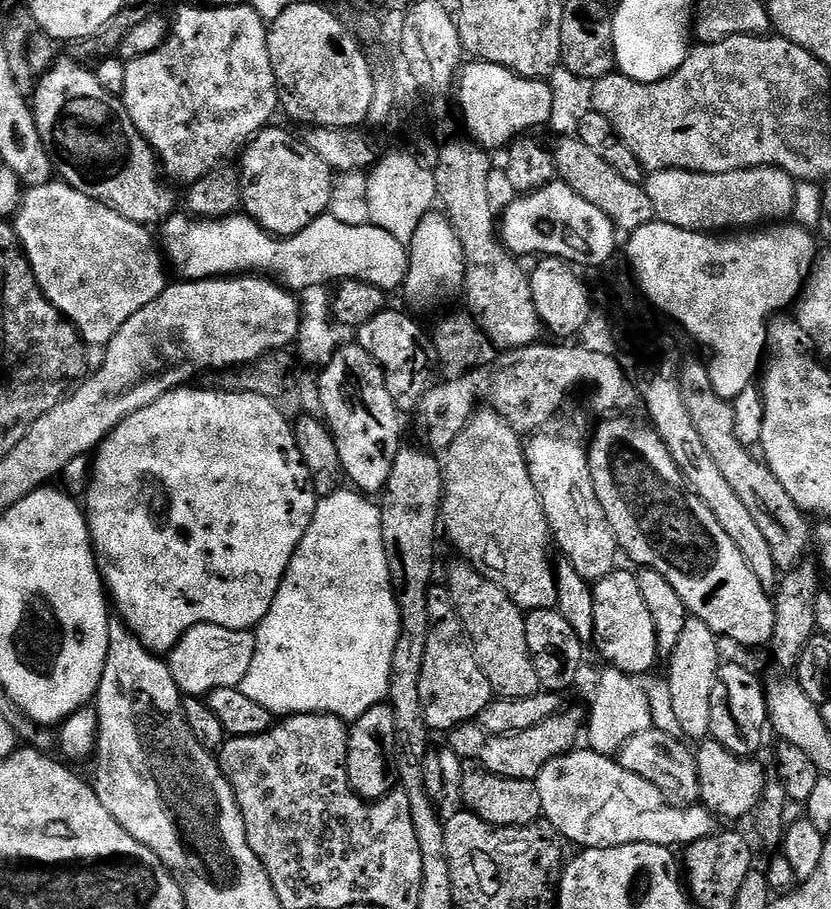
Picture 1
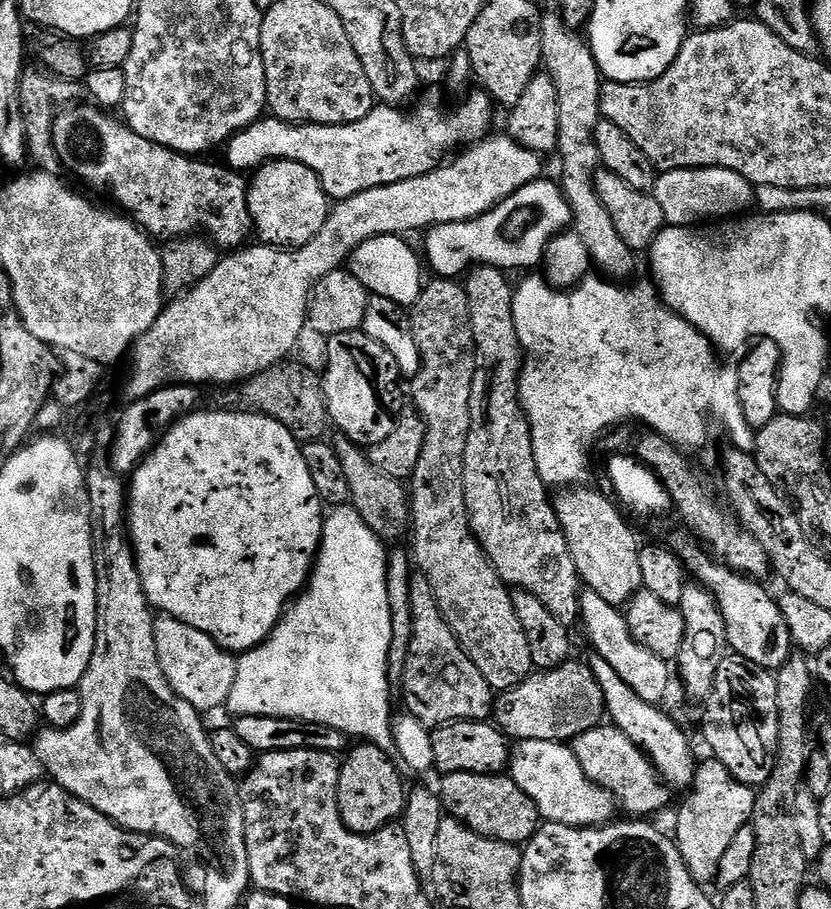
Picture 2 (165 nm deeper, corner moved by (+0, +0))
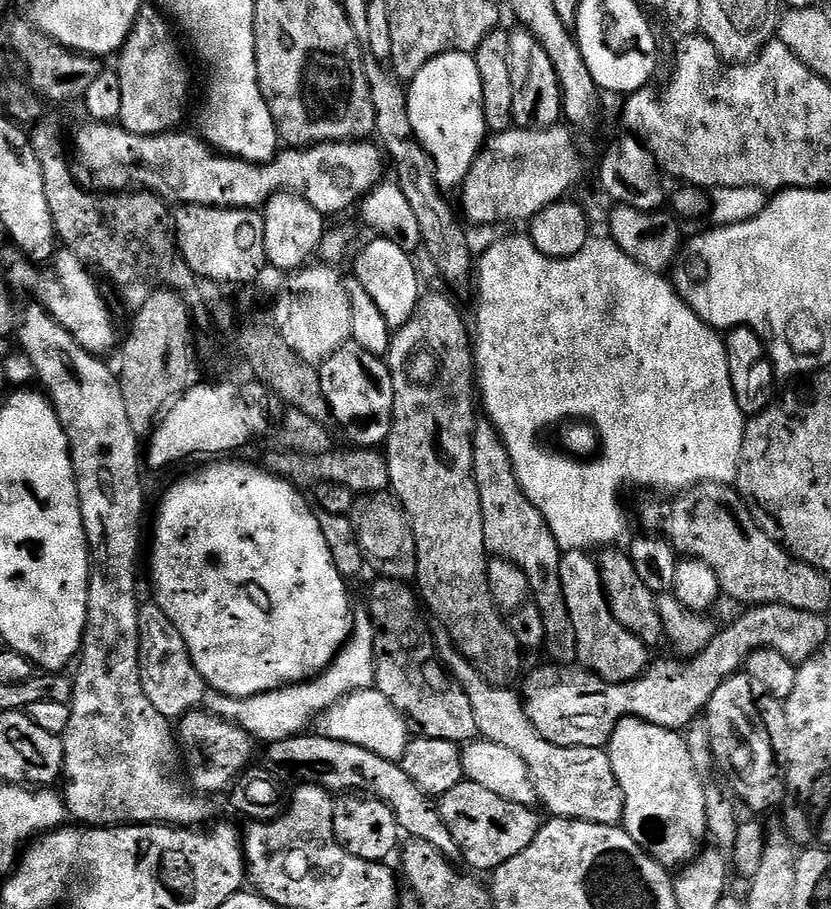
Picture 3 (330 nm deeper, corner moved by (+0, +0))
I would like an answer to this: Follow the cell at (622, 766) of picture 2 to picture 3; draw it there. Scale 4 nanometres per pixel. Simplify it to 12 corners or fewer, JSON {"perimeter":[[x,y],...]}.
{"perimeter":[[431,633],[474,706],[480,736],[526,762],[537,801],[562,820],[619,825],[624,799],[604,748],[563,748]]}

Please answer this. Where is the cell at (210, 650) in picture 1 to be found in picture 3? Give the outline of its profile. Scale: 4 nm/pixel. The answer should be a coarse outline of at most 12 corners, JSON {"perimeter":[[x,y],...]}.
{"perimeter":[[140,606],[140,677],[158,714],[203,705],[206,685],[182,634]]}

